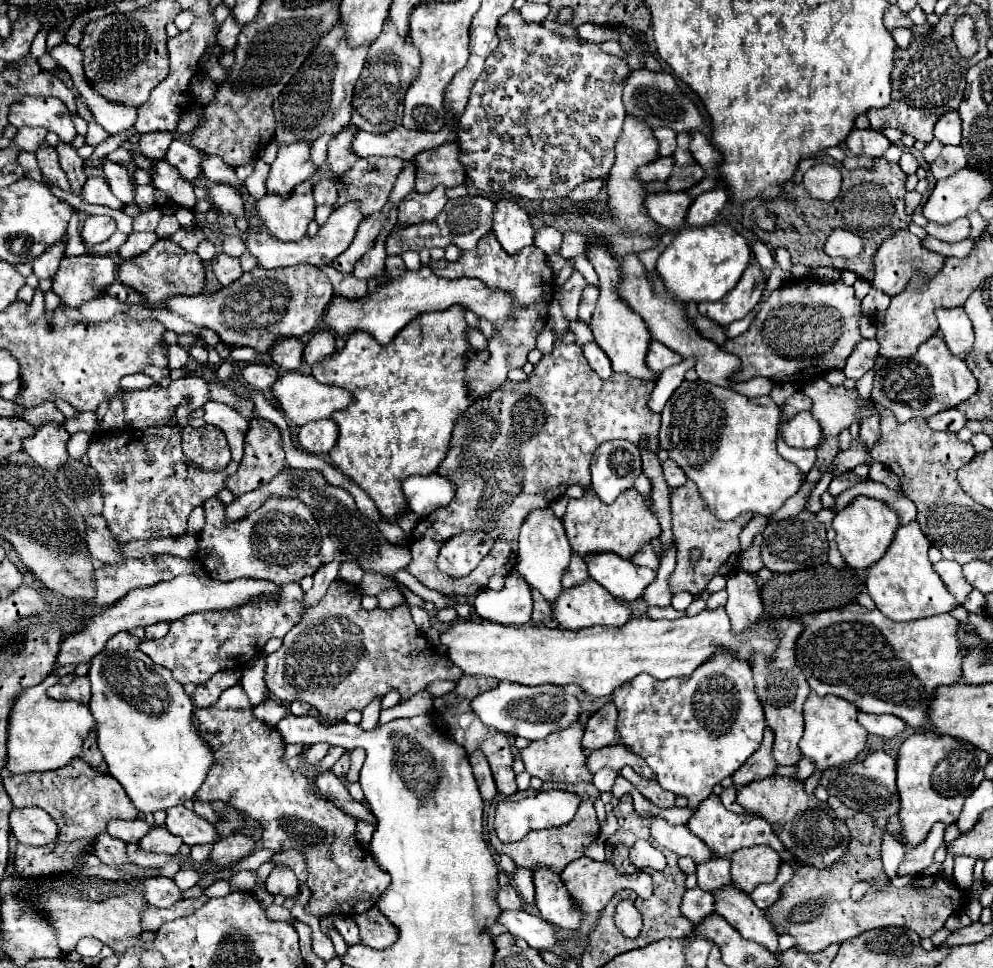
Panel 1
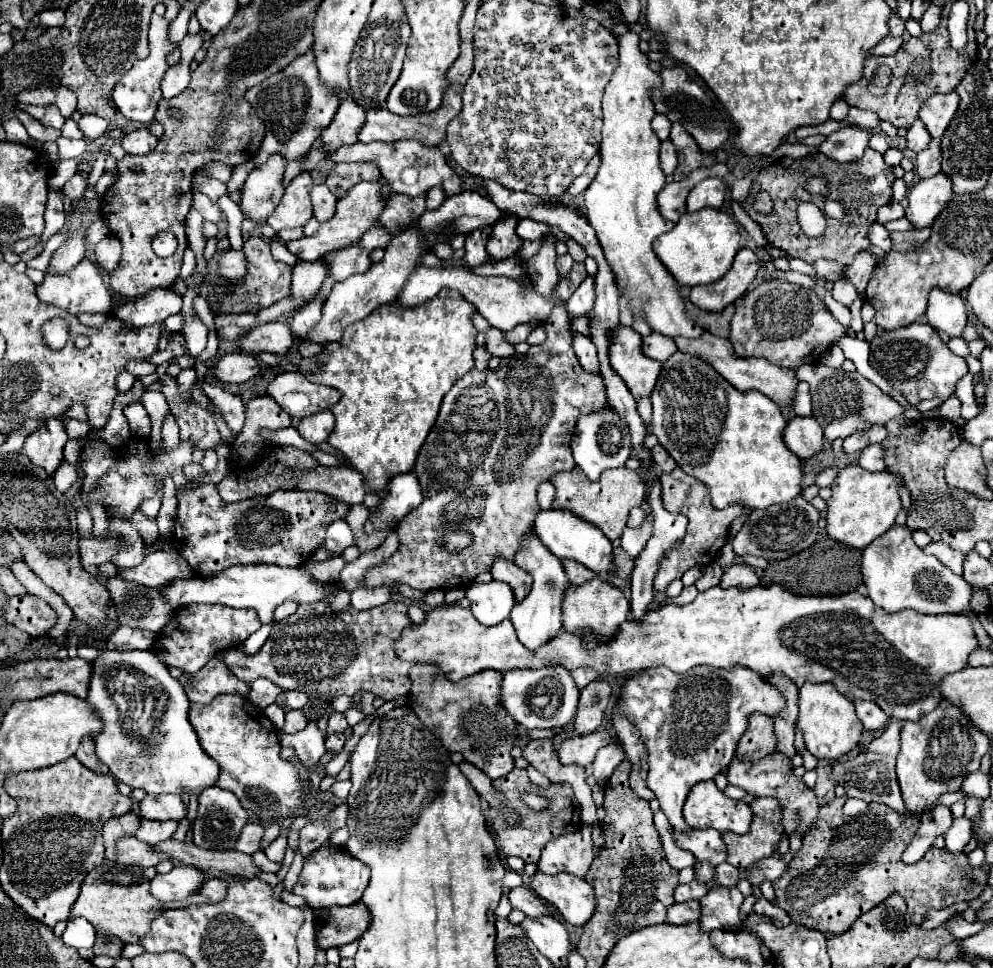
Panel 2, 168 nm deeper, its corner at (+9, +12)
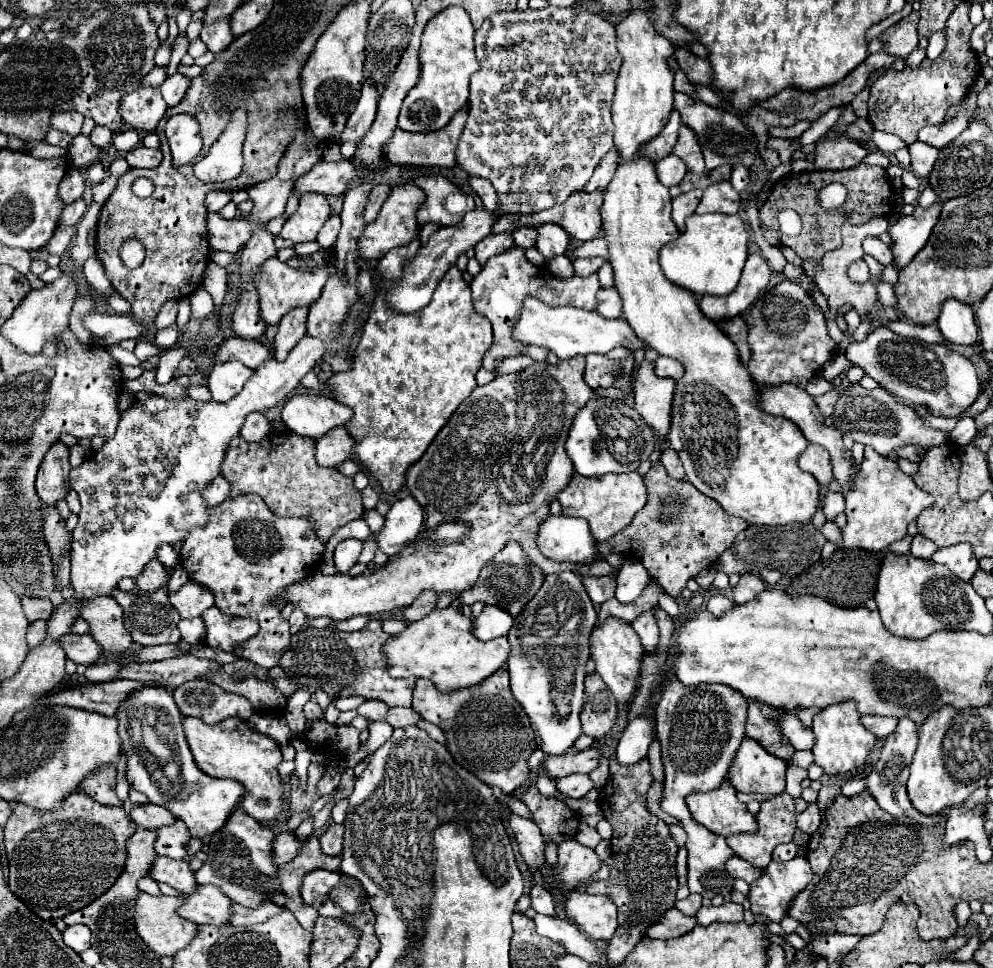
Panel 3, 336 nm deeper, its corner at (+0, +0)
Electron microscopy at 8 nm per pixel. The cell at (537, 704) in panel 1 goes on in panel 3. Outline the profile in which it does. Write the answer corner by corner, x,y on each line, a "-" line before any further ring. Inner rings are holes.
559,572
545,576
541,590
527,602
523,612
515,618
515,624
509,632
509,642
513,644
513,656
509,658
507,672
511,678
511,692
515,700
523,706
529,716
531,728
535,732
537,746
545,754
559,756
571,748
571,744
581,736
581,710
583,710
583,680
585,664
589,660
589,632
597,624
597,612
589,600
581,578
571,572

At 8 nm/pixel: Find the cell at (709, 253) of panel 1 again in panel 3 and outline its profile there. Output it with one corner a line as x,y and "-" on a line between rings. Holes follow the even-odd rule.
693,214
693,216
689,216
689,220
685,224
687,224
687,230
677,240
673,240
671,244
661,248
659,264
661,264
661,270
665,272
665,276
673,284
677,284
697,296
705,296
705,294
725,296
725,294
733,292
735,286
739,284
741,270
747,260
749,232
747,232
741,216
739,214
735,214
735,216

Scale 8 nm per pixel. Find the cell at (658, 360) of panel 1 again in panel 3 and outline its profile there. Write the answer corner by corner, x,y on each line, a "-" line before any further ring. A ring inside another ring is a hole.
659,356
655,360
655,374
659,378
673,378
679,380
683,376
683,364
675,358
667,358
667,356

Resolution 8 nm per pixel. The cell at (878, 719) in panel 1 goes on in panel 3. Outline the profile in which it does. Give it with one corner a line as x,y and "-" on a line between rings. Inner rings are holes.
863,716
861,722
863,722
863,726
865,726
871,734
875,734
877,738
885,738
885,736
893,734
895,728
897,728
897,720
885,718
885,716

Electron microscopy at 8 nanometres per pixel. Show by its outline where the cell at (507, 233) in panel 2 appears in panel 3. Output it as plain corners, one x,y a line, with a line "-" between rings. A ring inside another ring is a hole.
511,246
503,254
489,258
483,270
471,282
475,310
483,314
485,318
489,318
489,322
493,324
493,344
483,358
483,368
495,370
497,358
517,356
523,350
523,346
511,338
511,330
513,330
513,324
517,322
517,316
521,314
521,304
525,296
539,298
541,302
549,306
579,306
583,310
595,310
595,304
597,304
595,294
599,288
601,284
597,280
597,274
587,276
587,278
571,276
569,280
557,278
546,268
533,266
525,258
525,250
521,250
519,246

